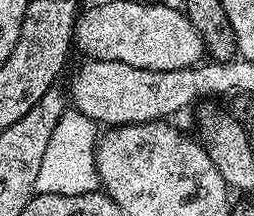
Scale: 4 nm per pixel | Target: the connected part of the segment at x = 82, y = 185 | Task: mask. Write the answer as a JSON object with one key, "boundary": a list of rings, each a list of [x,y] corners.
{"boundary":[[[74,110],[63,112],[61,122],[57,122],[57,130],[53,130],[53,138],[49,138],[49,147],[45,149],[41,170],[37,173],[36,193],[89,194],[100,191],[95,161],[95,146],[99,143],[100,135],[95,121],[85,118],[85,114]]]}

